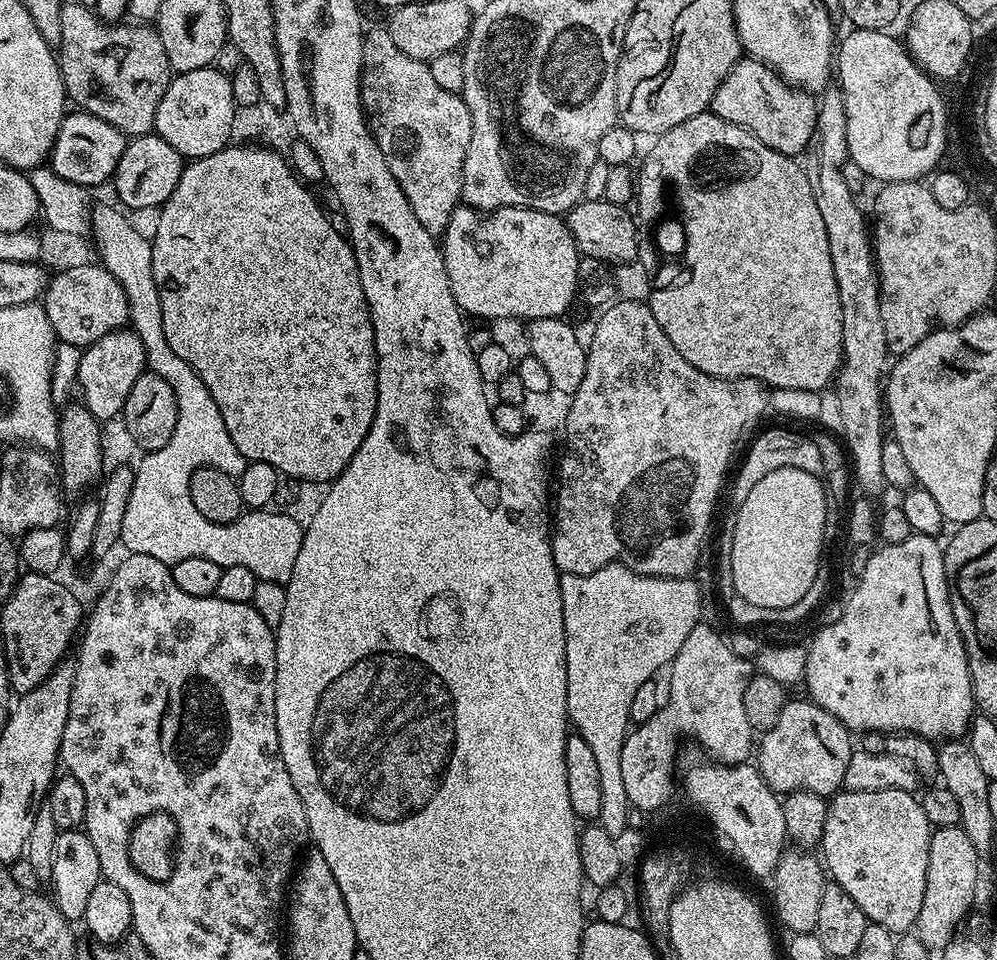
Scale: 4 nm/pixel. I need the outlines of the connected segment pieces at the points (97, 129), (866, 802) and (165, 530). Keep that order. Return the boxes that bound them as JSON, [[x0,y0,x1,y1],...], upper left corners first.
[[50,110,129,190],[819,790,934,934],[120,346,246,565]]

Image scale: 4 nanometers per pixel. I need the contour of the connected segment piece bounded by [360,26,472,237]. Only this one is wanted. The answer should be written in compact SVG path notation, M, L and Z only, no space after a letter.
M380 26L380 28L367 29L364 32L362 66L360 67L360 101L364 103L365 117L370 118L372 136L382 150L382 158L386 158L386 166L390 166L390 174L394 174L398 186L402 186L402 190L414 210L414 218L418 218L418 222L422 222L422 226L426 226L429 234L439 237L444 233L446 226L450 222L450 214L454 214L454 210L461 203L462 170L466 162L466 150L470 146L470 130L472 129L470 126L470 114L464 105L463 96L450 90L442 90L442 86L438 86L437 80L430 75L427 63L418 58L410 58L410 54L402 54L402 50L398 50L398 45L394 42L394 38L390 38L387 27Z

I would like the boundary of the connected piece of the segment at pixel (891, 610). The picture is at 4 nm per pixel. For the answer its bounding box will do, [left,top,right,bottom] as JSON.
[802,534,977,742]

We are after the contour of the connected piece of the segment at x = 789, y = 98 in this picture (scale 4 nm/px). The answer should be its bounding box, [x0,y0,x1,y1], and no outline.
[710,58,816,158]

